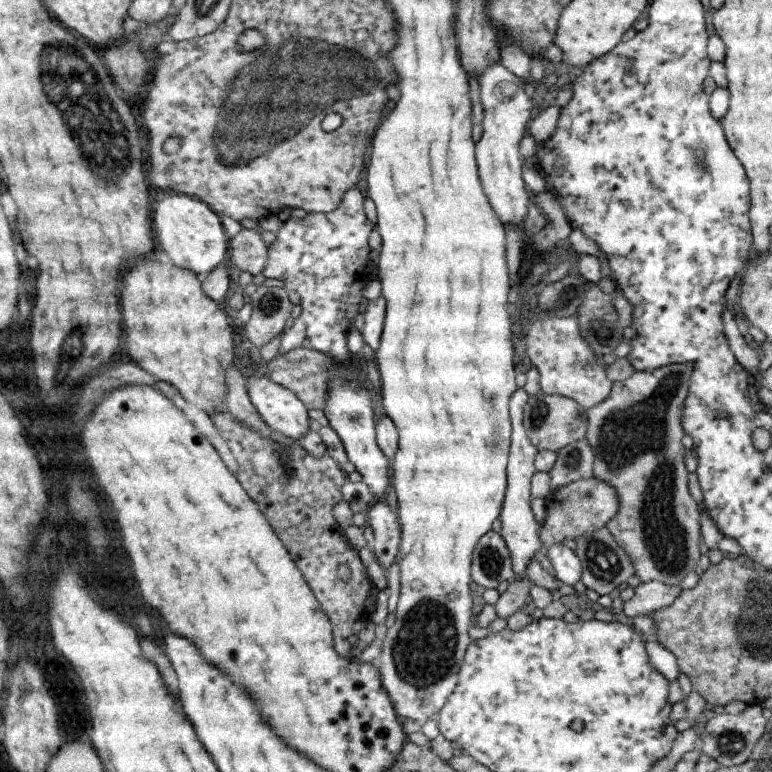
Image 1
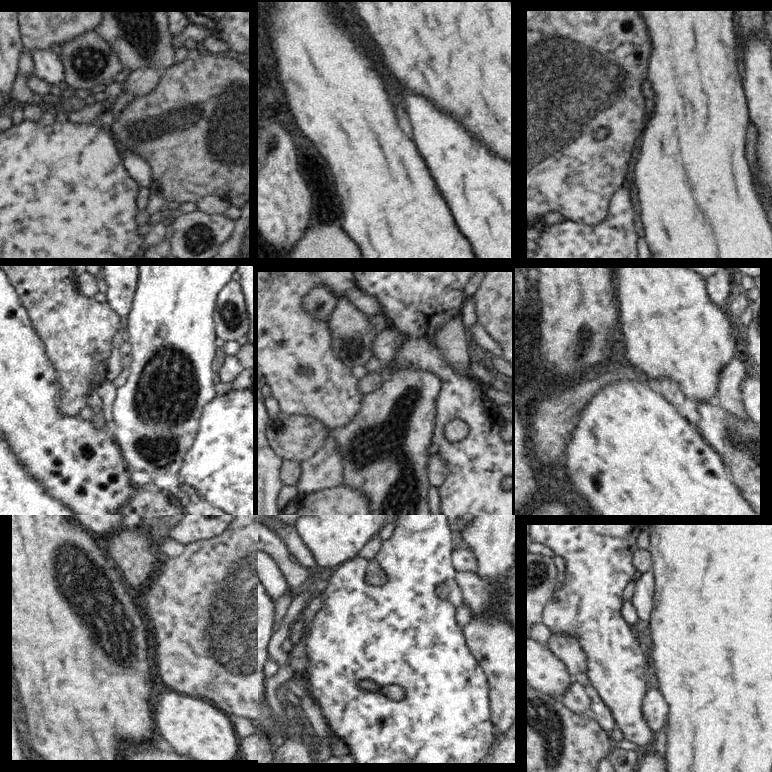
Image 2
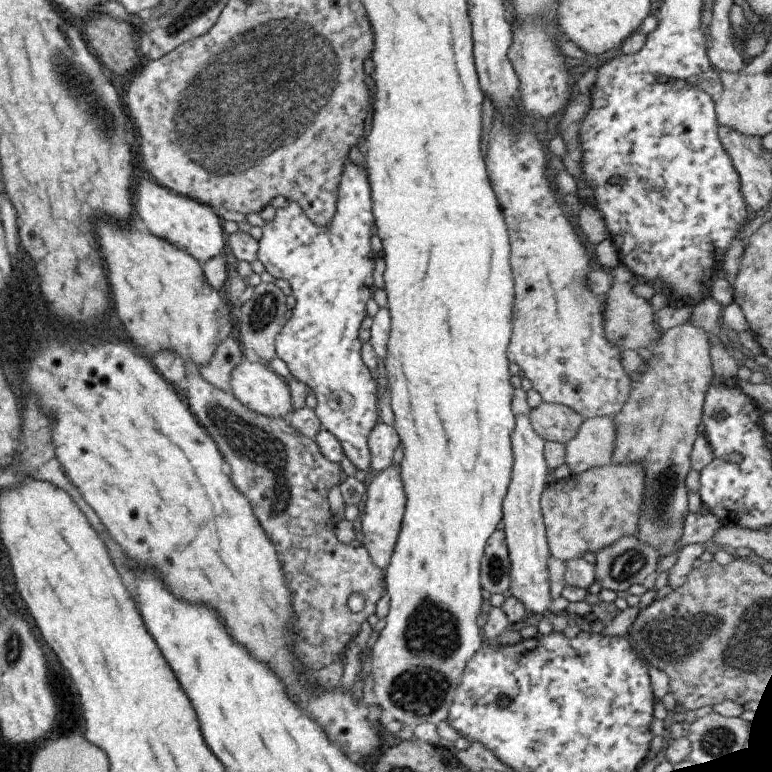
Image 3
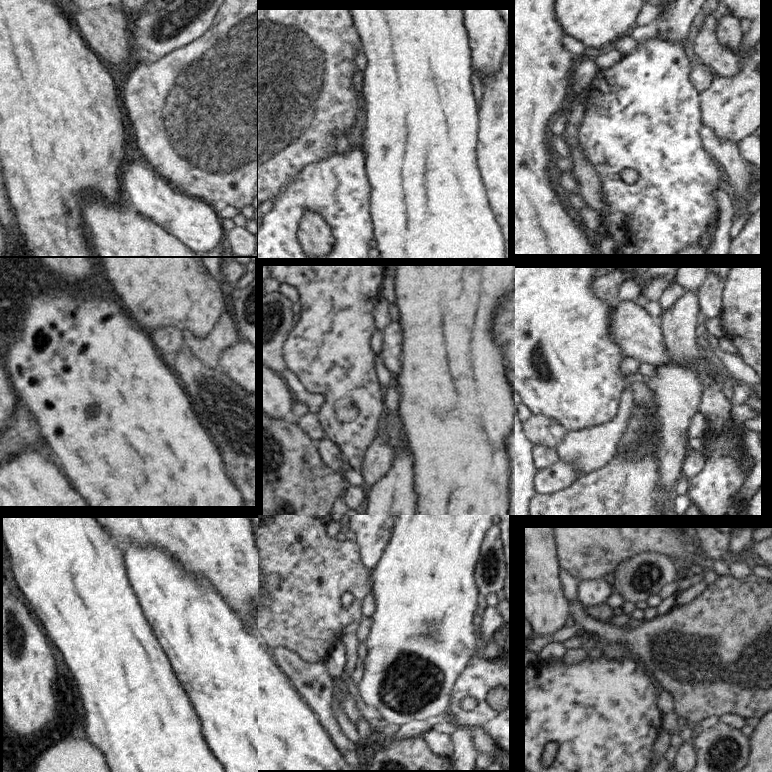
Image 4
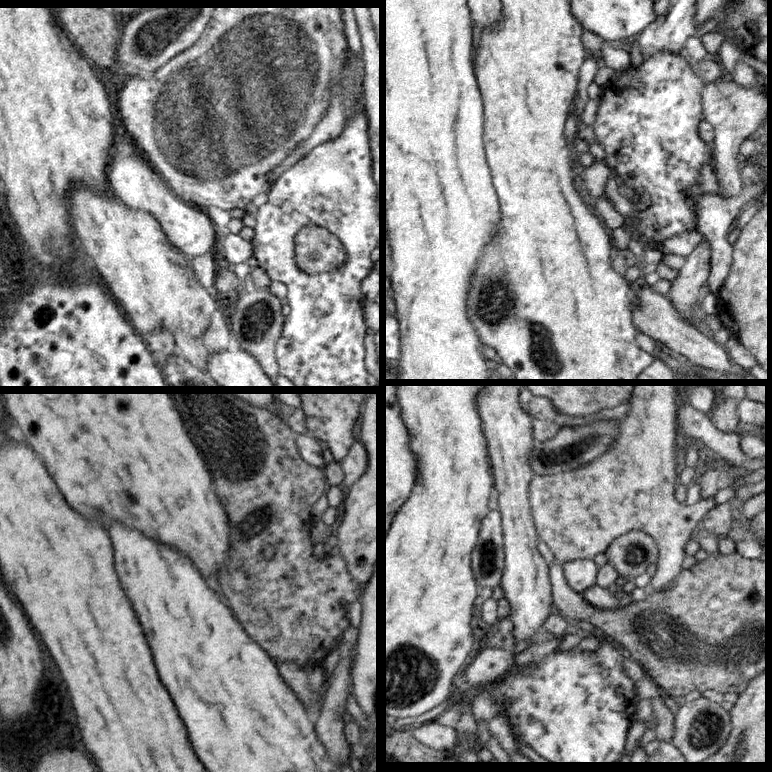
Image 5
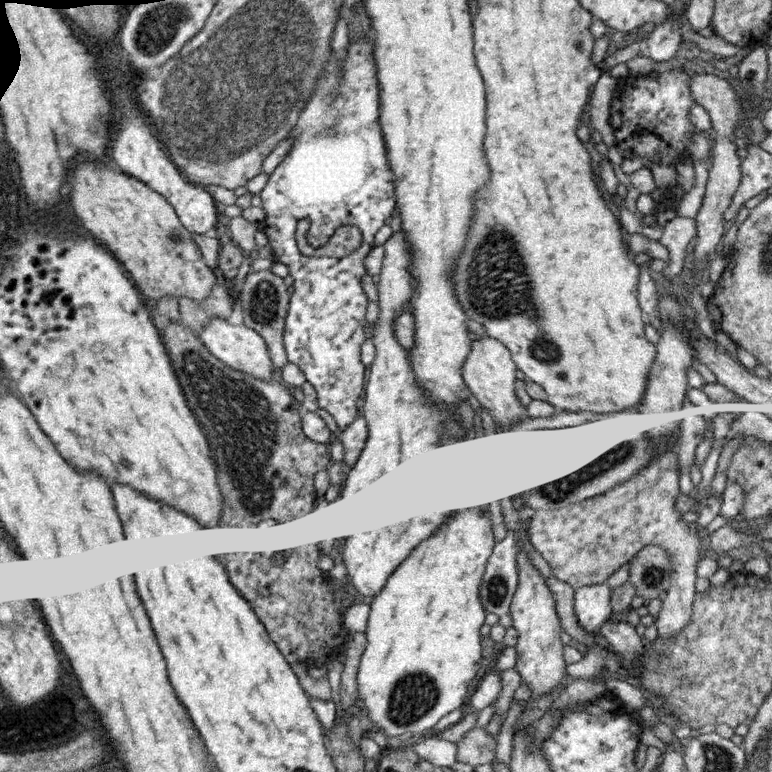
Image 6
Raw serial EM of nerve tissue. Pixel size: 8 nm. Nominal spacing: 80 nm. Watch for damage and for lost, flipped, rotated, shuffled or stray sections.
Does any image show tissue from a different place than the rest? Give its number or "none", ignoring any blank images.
none

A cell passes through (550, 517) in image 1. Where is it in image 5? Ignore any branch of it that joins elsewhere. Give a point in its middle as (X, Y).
(632, 486)

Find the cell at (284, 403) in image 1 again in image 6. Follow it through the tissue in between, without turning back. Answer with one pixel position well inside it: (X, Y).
(242, 349)

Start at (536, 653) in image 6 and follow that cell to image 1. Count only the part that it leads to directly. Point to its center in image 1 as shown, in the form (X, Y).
(520, 532)

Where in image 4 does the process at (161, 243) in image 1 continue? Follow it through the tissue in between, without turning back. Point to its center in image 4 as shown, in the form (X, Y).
(198, 226)

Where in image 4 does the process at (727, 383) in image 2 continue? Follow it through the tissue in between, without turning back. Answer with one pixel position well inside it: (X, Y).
(223, 336)

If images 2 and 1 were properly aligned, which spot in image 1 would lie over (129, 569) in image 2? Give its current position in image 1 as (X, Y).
(118, 67)

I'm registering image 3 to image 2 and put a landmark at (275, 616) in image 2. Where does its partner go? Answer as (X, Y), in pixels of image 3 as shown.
(533, 110)

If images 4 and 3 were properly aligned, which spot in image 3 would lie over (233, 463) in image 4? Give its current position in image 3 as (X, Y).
(236, 472)

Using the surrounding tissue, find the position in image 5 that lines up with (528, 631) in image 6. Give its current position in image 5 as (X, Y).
(518, 607)

